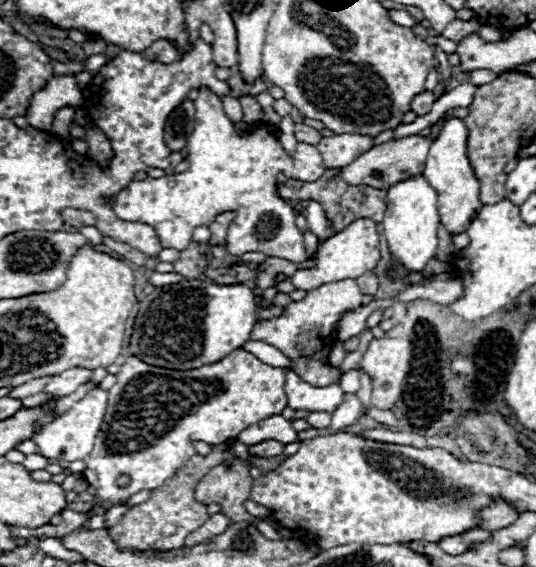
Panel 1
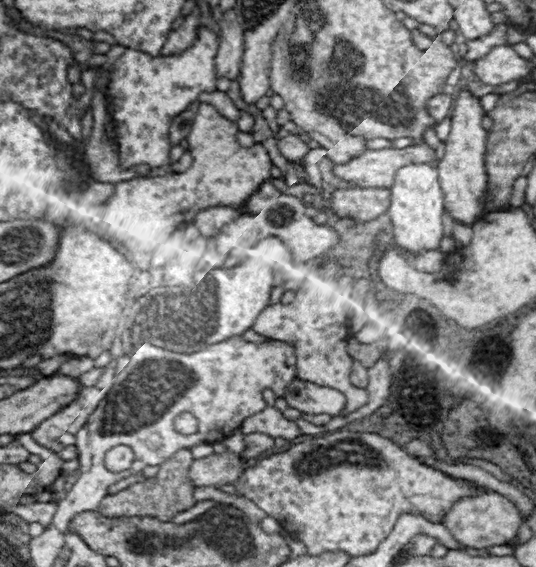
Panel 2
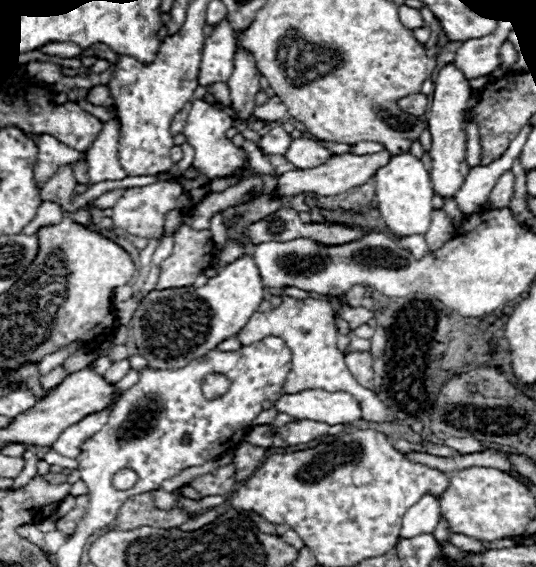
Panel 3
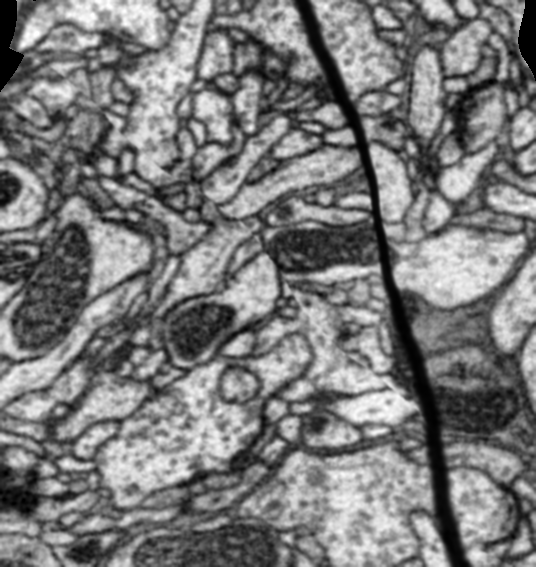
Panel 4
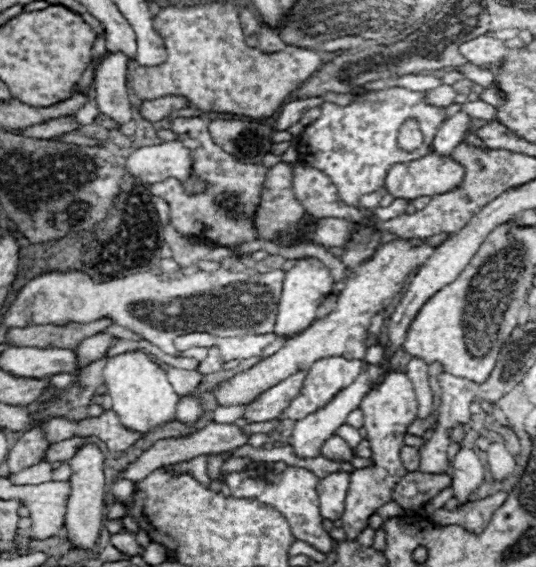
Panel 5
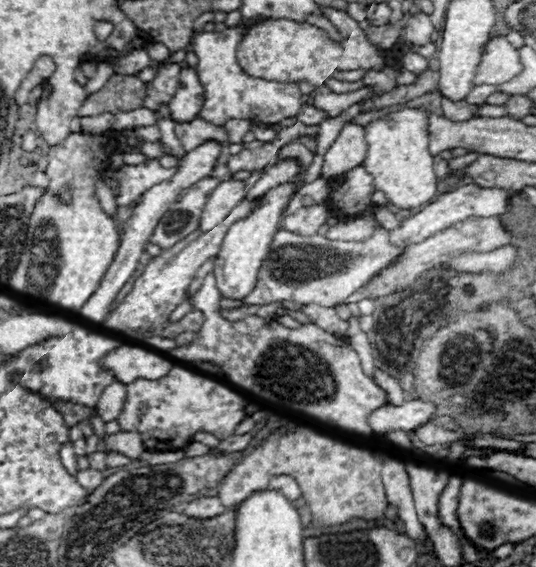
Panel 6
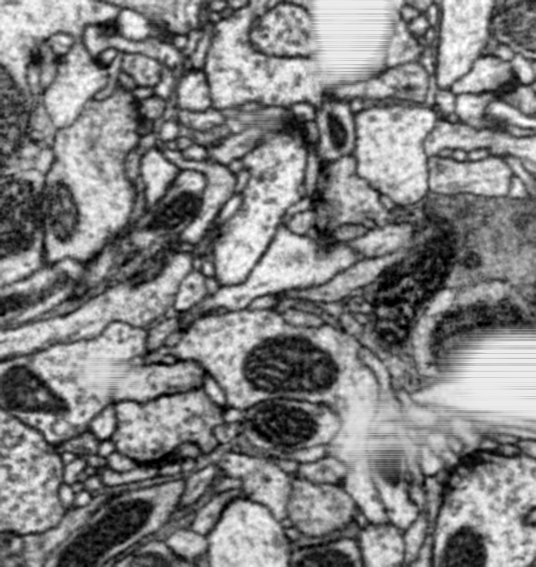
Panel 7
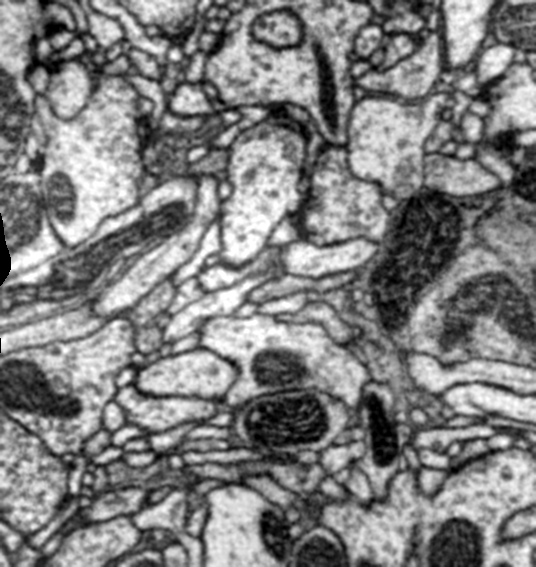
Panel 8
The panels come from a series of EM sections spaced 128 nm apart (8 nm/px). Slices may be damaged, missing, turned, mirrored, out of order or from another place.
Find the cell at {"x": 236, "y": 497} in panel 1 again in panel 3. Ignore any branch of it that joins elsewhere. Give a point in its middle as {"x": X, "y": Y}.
{"x": 221, "y": 482}

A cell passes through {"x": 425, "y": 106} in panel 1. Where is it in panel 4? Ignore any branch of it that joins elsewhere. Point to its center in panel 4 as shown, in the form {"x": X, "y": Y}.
{"x": 374, "y": 104}

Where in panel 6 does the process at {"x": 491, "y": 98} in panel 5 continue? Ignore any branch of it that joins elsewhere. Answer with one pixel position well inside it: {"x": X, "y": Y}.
{"x": 68, "y": 458}

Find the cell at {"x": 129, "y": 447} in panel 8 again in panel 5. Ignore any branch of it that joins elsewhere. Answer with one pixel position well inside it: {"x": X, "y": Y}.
{"x": 355, "y": 144}

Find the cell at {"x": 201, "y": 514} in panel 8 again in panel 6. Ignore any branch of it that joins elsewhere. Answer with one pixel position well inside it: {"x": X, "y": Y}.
{"x": 339, "y": 484}

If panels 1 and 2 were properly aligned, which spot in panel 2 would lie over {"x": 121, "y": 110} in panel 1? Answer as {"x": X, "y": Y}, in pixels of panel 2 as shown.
{"x": 125, "y": 104}

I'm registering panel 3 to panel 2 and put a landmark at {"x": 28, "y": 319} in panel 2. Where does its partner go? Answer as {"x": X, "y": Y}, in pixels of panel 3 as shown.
{"x": 34, "y": 329}

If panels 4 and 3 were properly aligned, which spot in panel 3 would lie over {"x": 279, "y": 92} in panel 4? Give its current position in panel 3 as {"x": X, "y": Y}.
{"x": 270, "y": 105}

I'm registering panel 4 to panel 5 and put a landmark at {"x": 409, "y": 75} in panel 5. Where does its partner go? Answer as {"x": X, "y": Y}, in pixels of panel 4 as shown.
{"x": 141, "y": 497}

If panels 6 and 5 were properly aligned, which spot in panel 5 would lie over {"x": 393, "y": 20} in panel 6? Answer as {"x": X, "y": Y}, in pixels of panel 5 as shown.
{"x": 150, "y": 542}

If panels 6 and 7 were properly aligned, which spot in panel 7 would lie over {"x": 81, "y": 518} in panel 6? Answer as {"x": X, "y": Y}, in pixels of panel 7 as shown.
{"x": 69, "y": 537}

